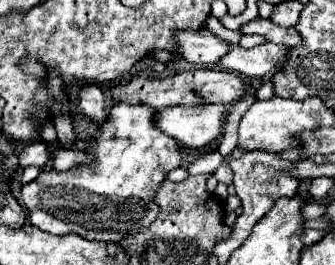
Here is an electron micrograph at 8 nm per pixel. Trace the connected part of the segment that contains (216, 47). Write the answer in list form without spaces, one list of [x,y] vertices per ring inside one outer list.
[[[207,27],[197,29],[193,33],[177,33],[175,37],[177,53],[181,53],[187,61],[197,65],[213,65],[233,49],[233,45],[211,33]]]

